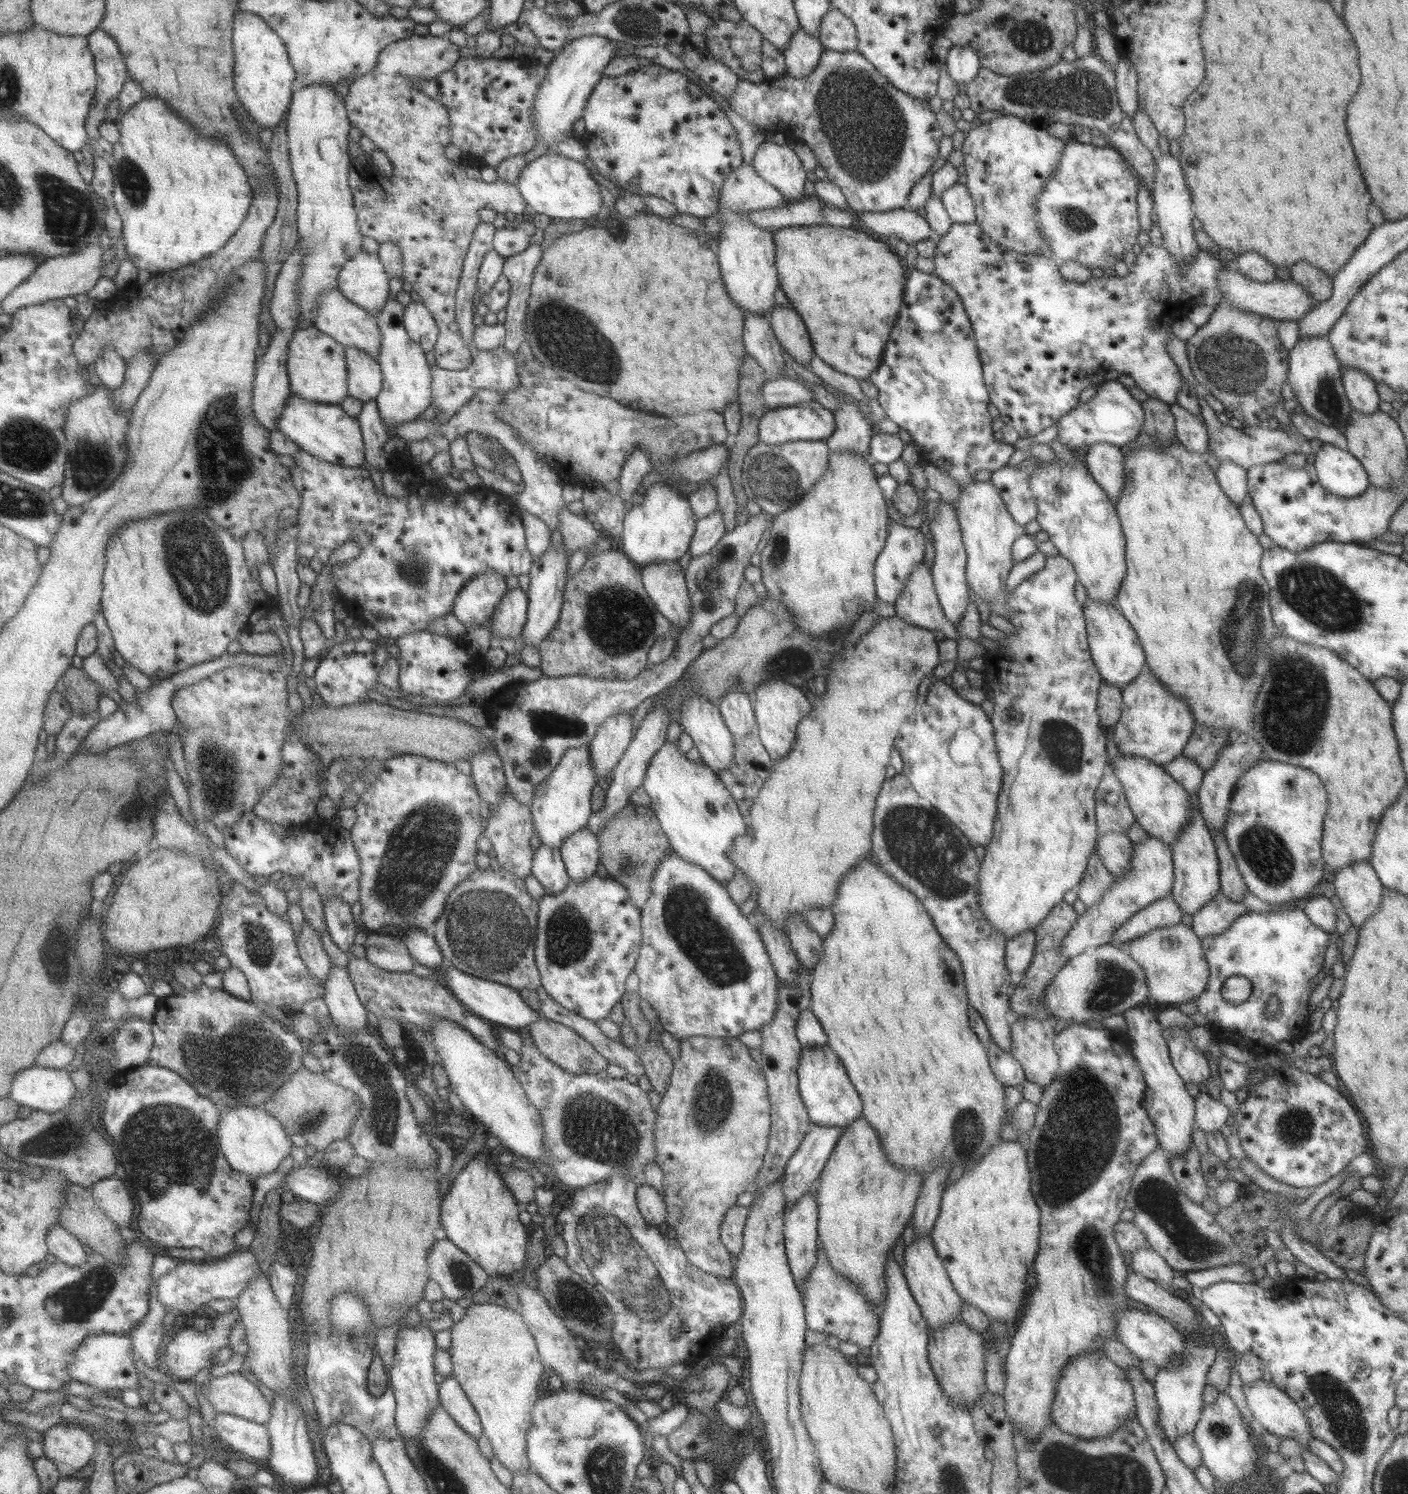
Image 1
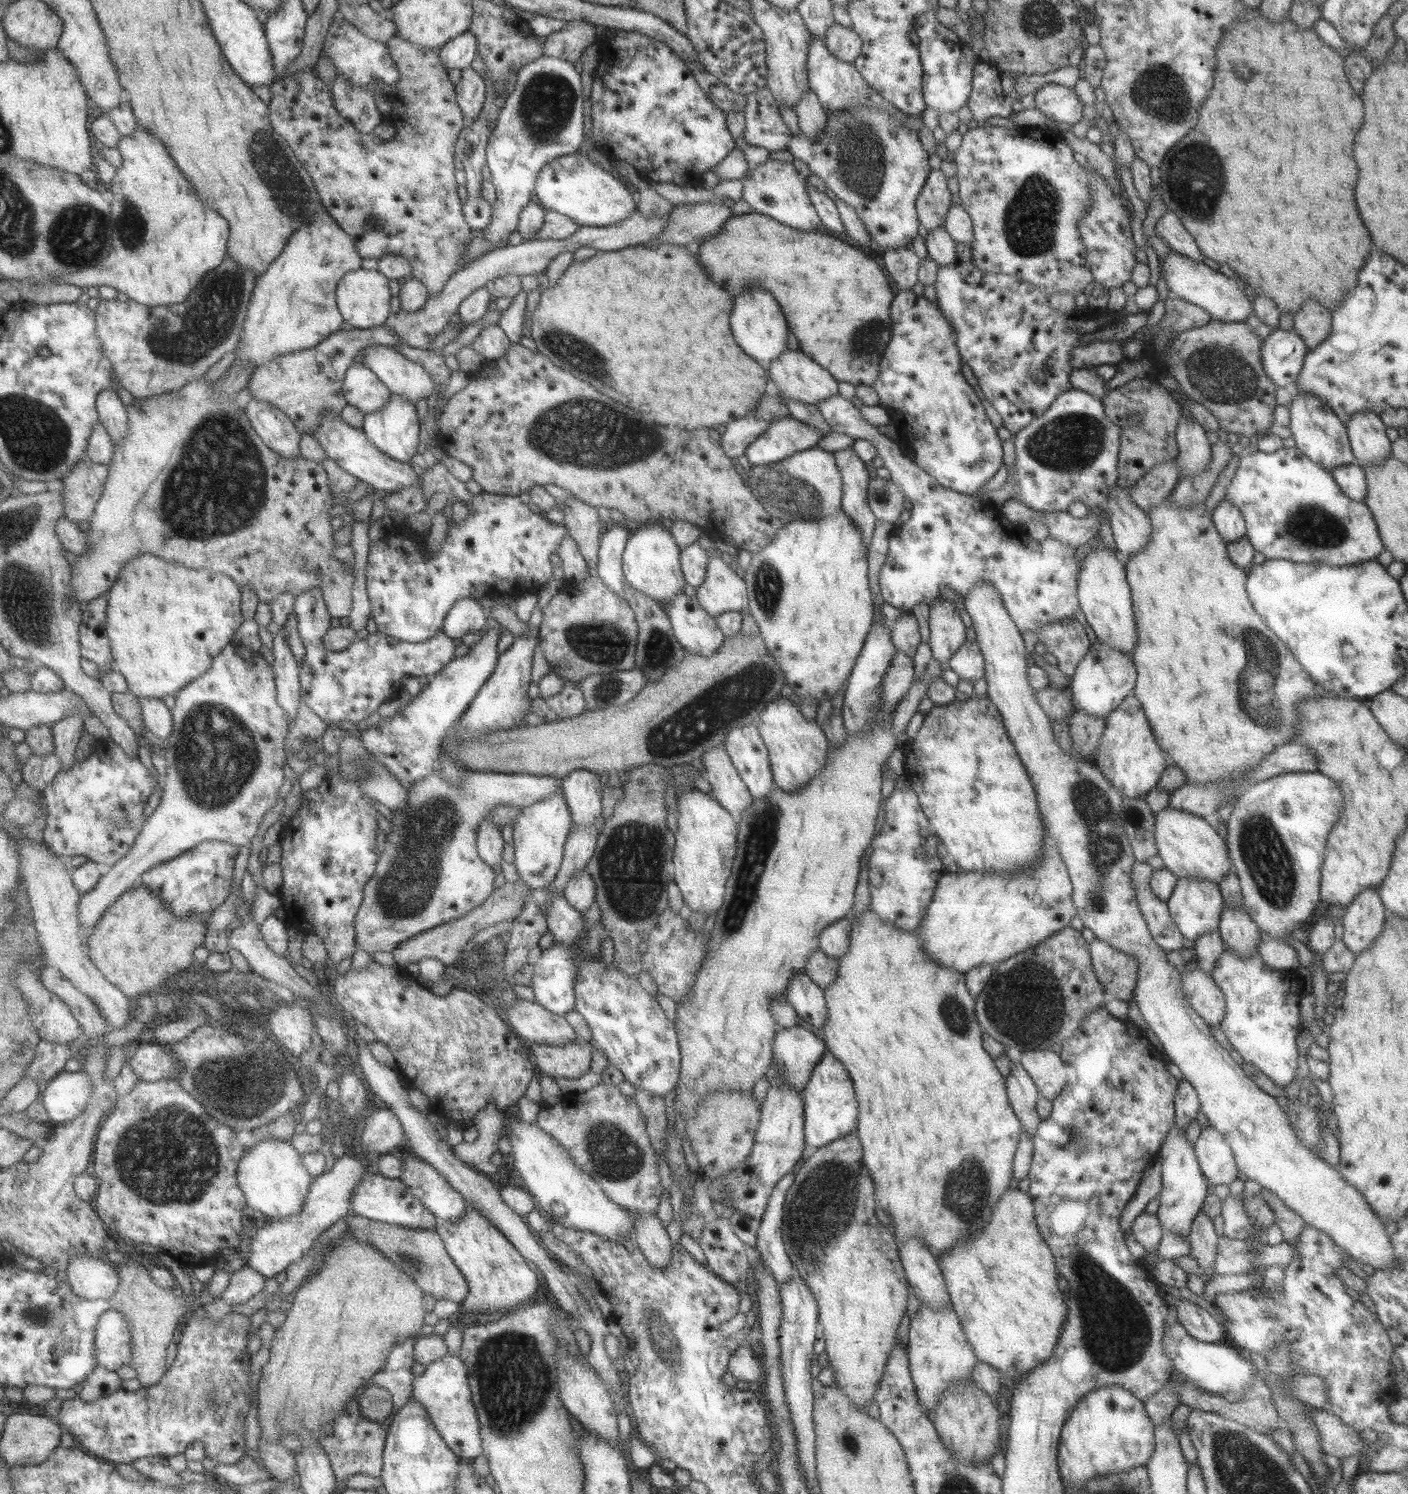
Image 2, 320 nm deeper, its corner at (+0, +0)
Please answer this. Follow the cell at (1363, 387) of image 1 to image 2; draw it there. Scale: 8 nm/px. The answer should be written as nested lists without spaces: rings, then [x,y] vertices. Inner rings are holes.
[[[1368,410],[1356,412],[1345,424],[1354,464],[1361,467],[1380,464],[1391,454],[1391,442],[1385,435],[1379,415]]]

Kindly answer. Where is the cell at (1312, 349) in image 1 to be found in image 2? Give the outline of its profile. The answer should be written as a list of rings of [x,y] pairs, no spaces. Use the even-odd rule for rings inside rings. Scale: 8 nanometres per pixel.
[[[1299,392],[1293,397],[1290,405],[1290,423],[1288,429],[1295,442],[1295,447],[1300,450],[1311,462],[1318,464],[1323,470],[1351,464],[1355,457],[1350,449],[1350,442],[1345,425],[1337,418],[1337,415],[1317,396],[1311,396],[1306,392]]]

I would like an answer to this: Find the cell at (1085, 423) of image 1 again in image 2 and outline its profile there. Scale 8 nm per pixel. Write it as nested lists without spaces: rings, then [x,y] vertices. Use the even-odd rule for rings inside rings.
[[[1067,389],[1058,394],[1043,414],[1032,419],[1013,434],[1016,461],[1012,477],[1016,482],[1016,496],[1019,502],[1040,512],[1067,511],[1067,506],[1079,500],[1087,508],[1101,506],[1106,502],[1107,493],[1116,484],[1118,470],[1119,425],[1106,419],[1101,401],[1079,389]]]

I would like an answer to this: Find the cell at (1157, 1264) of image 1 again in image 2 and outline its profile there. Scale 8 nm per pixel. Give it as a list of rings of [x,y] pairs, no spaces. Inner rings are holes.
[[[1181,1298],[1175,1302],[1173,1308],[1176,1310],[1176,1318],[1189,1337],[1209,1343],[1222,1341],[1225,1328],[1203,1308]]]

